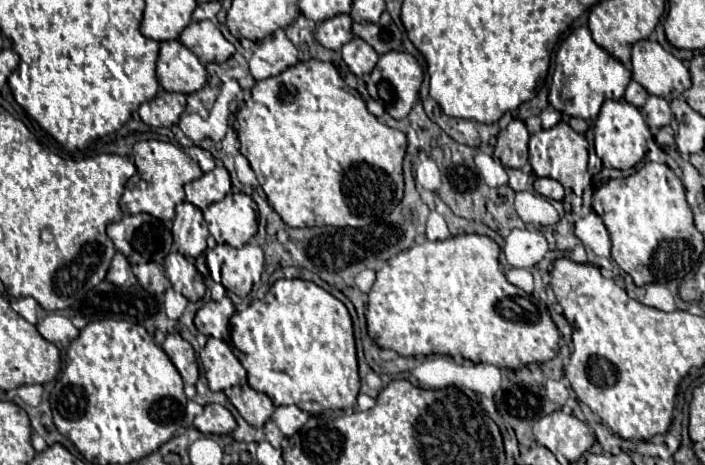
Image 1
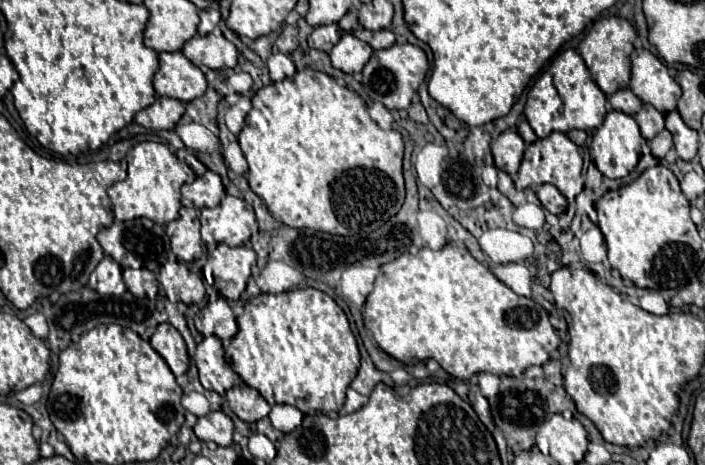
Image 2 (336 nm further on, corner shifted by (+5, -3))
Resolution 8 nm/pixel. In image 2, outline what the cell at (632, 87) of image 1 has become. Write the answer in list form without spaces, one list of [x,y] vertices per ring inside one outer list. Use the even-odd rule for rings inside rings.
[[[629,88],[615,92],[615,94],[609,98],[609,104],[611,104],[611,108],[613,108],[613,110],[627,112],[629,116],[635,116],[635,114],[639,112],[639,108],[643,106],[643,104],[641,104],[641,100],[639,100],[639,98],[637,98]]]

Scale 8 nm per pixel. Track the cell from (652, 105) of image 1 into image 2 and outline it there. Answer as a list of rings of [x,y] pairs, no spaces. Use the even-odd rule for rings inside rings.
[[[643,104],[643,108],[635,114],[635,120],[641,128],[643,138],[647,140],[657,136],[665,128],[665,116],[659,110],[655,110],[651,104]]]

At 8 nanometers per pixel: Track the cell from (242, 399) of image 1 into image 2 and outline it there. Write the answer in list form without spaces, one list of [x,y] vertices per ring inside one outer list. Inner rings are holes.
[[[239,382],[239,384],[235,384],[235,388],[227,390],[227,402],[229,402],[231,410],[243,422],[249,422],[249,424],[265,418],[271,410],[267,400],[253,388],[249,388],[245,382]]]

